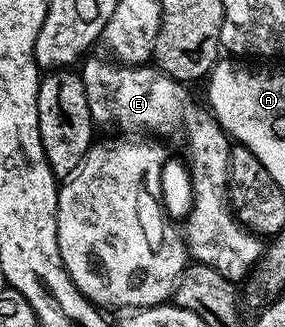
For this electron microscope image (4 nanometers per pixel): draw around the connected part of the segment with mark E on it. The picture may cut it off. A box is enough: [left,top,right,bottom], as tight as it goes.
[80,58,264,280]

